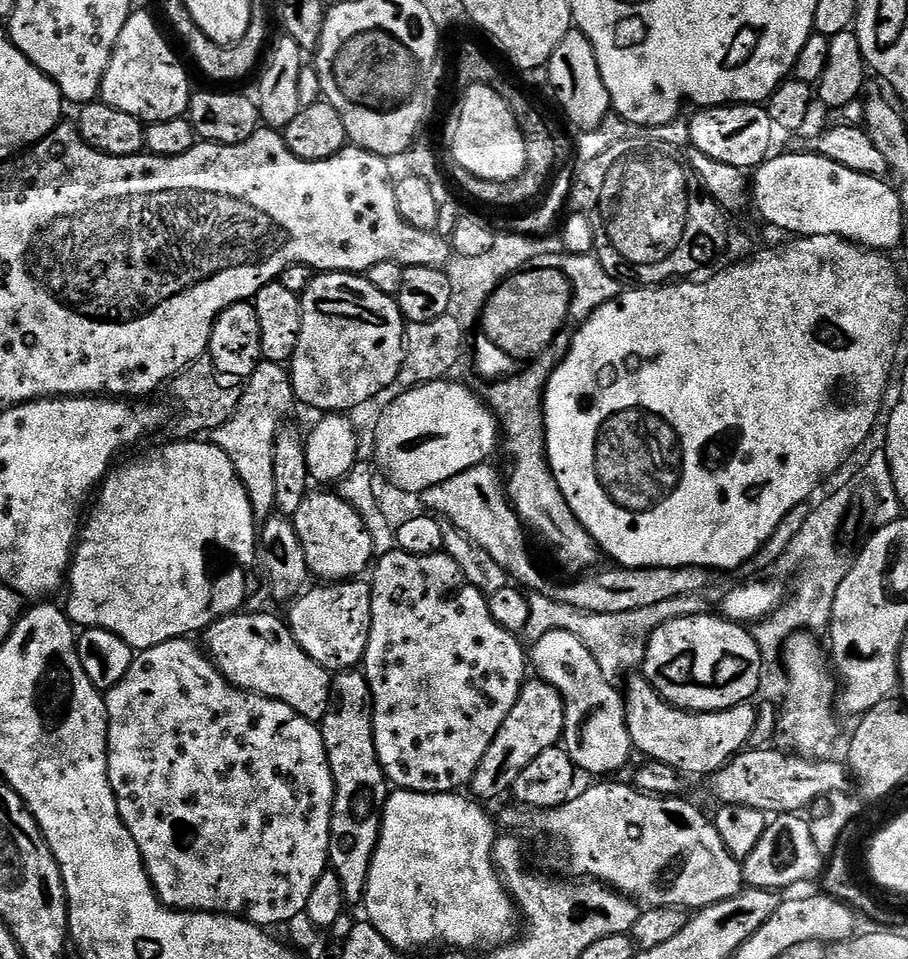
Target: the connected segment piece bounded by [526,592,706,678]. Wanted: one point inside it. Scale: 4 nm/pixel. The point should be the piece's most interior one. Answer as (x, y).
(615, 640)

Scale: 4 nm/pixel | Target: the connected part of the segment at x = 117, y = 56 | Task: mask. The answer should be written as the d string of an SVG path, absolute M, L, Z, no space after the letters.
M133 11L126 26L122 26L122 34L118 34L110 66L102 78L99 99L114 106L114 110L134 114L134 118L149 125L184 116L193 95L194 88L188 85L188 72L164 41L155 18L148 12Z

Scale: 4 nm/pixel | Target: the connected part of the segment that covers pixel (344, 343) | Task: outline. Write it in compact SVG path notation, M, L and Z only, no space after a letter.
M325 272L313 275L311 282L308 283L308 288L302 294L300 305L302 306L302 334L298 338L298 350L294 350L290 361L290 375L292 389L295 390L296 399L301 405L320 414L348 414L359 403L366 402L380 390L385 390L386 386L396 383L400 368L404 365L404 345L406 343L406 321L400 312L400 305L396 303L396 297L382 294L378 286L368 281L367 275L354 272Z

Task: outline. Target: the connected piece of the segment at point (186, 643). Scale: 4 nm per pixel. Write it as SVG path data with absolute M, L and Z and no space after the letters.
M181 638L143 649L133 659L130 670L126 670L114 687L107 689L108 777L120 816L130 834L134 834L134 842L138 842L138 850L148 868L152 885L156 887L156 895L166 907L182 912L221 912L227 916L240 916L261 926L287 926L294 914L302 914L306 910L314 882L318 882L328 868L330 822L336 791L320 725L302 718L302 714L269 696L258 696L236 688L205 655L201 645L192 642L191 639Z

